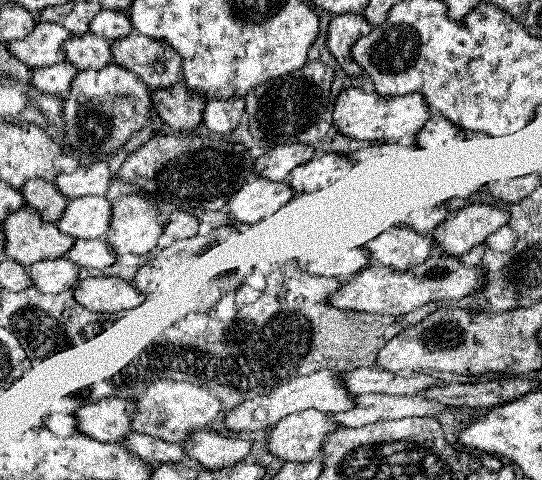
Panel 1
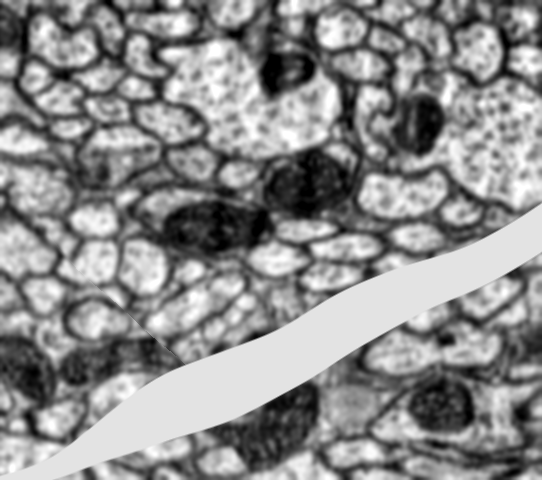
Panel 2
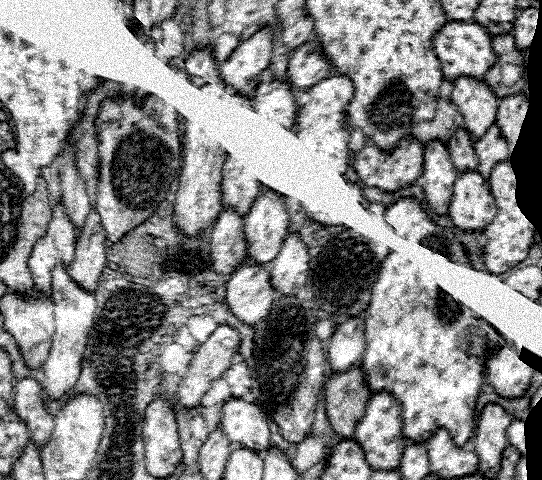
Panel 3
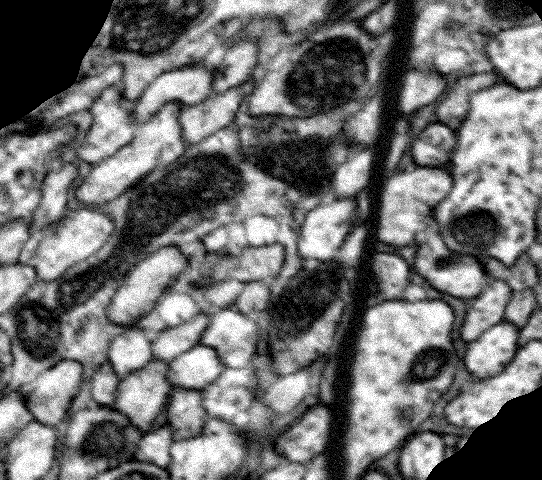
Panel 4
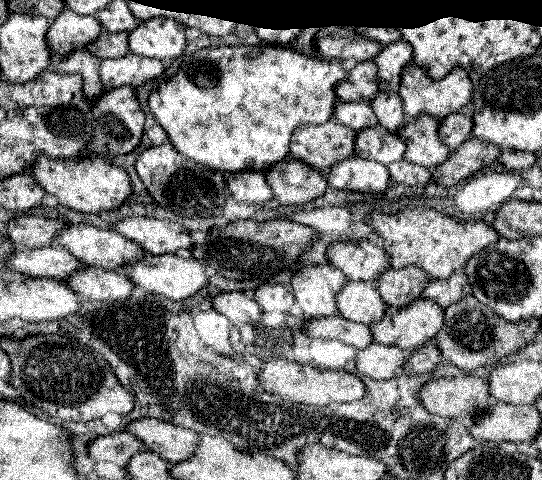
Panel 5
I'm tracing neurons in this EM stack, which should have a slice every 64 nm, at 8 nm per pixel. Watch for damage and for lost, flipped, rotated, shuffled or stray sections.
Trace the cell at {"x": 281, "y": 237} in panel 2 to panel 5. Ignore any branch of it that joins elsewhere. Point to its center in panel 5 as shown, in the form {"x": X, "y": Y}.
{"x": 156, "y": 236}

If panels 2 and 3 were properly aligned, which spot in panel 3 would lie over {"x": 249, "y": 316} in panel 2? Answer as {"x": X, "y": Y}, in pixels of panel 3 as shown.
{"x": 182, "y": 328}

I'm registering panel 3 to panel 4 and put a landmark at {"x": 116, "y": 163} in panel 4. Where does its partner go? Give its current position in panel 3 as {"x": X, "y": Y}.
{"x": 54, "y": 360}

